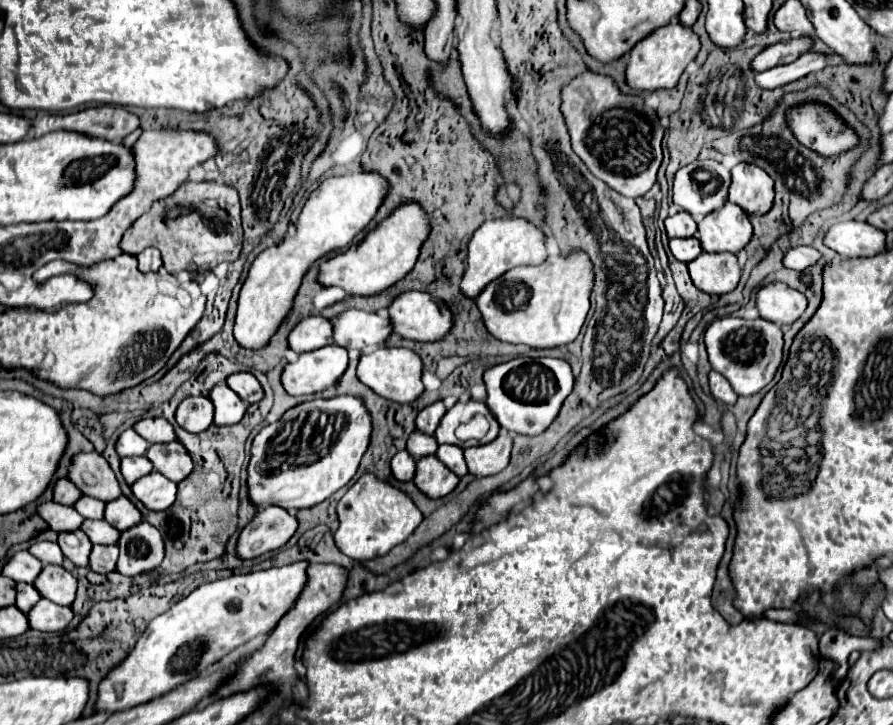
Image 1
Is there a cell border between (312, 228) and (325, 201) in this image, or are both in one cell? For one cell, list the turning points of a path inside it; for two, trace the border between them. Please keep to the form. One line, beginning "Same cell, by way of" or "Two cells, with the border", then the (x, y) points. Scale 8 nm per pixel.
Same cell, by way of (317, 216)

